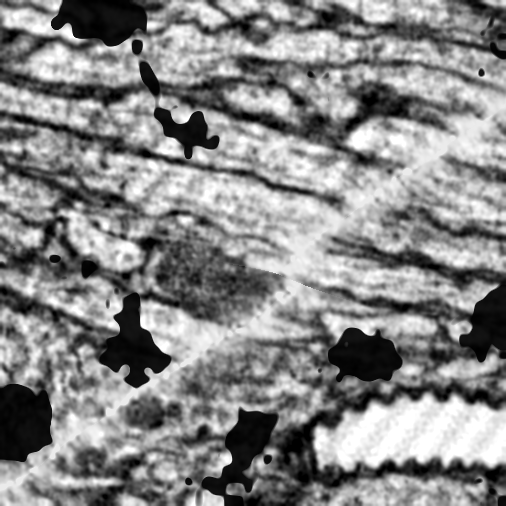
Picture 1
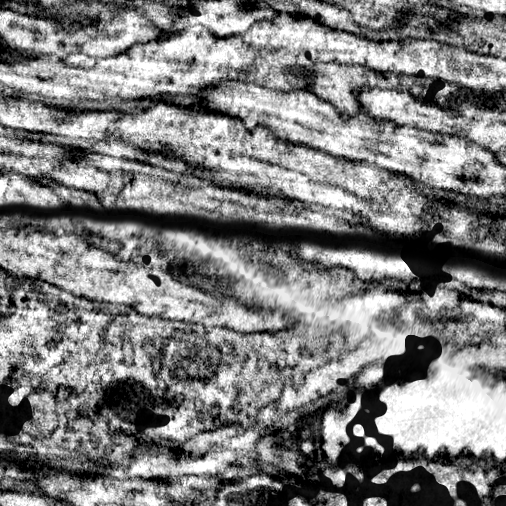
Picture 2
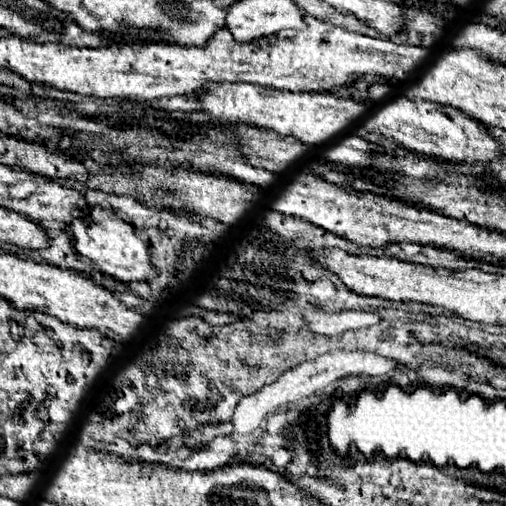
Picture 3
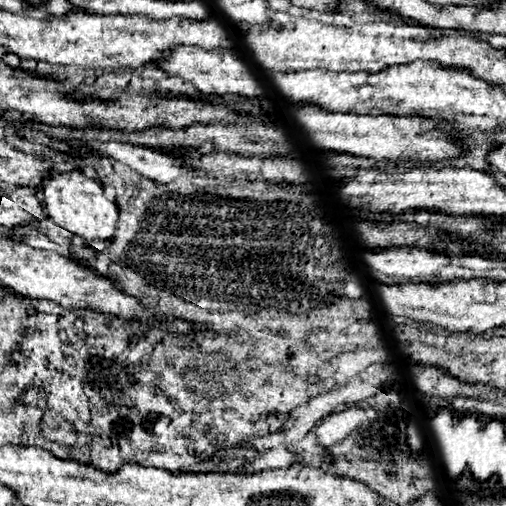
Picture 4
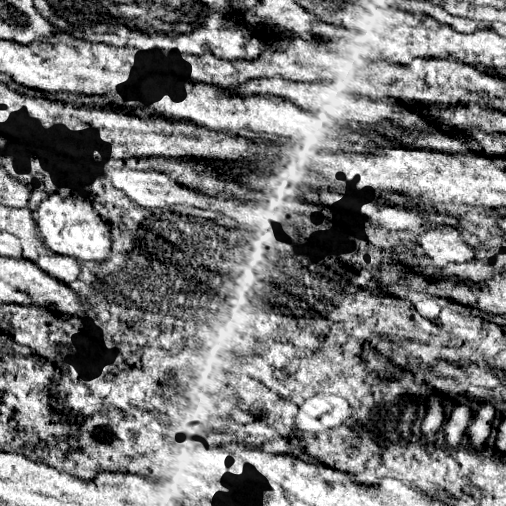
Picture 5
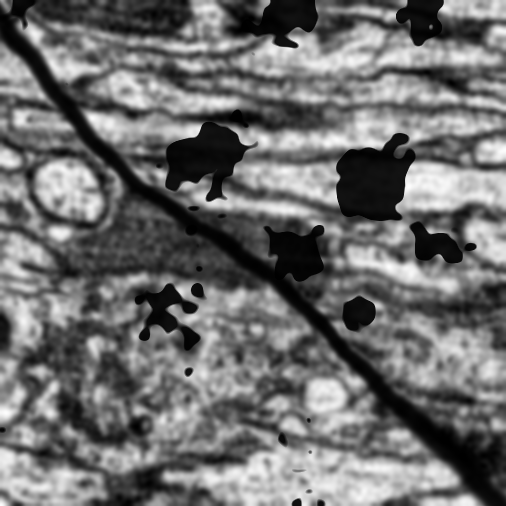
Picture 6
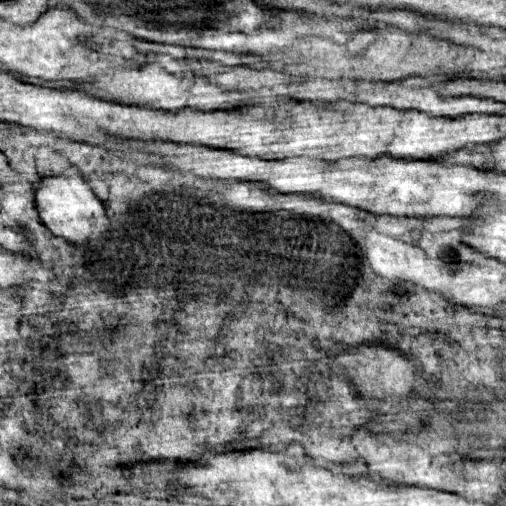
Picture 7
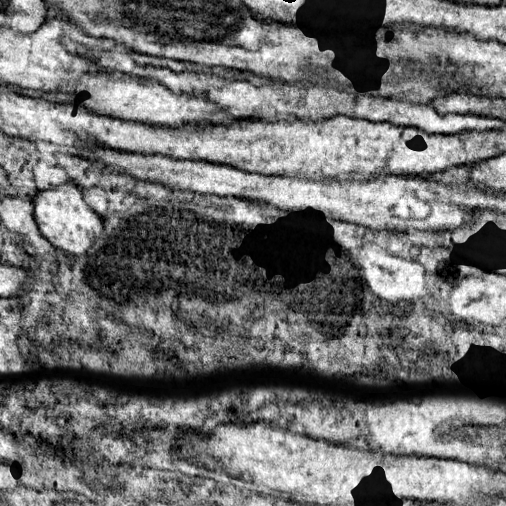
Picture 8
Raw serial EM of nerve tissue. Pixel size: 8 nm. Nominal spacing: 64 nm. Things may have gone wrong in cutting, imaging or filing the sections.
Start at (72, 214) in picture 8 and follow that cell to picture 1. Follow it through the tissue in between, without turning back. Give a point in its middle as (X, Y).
(110, 248)

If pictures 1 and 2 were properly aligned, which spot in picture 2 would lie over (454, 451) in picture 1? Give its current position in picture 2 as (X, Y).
(440, 438)

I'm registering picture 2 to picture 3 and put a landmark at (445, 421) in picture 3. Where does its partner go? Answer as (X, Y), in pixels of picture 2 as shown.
(465, 405)

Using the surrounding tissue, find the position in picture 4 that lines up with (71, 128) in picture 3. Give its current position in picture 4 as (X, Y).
(55, 99)

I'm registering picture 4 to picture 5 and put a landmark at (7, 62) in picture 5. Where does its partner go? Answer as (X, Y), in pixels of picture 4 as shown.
(12, 36)

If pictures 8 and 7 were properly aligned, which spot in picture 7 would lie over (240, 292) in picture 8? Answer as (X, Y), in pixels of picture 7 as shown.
(242, 262)

